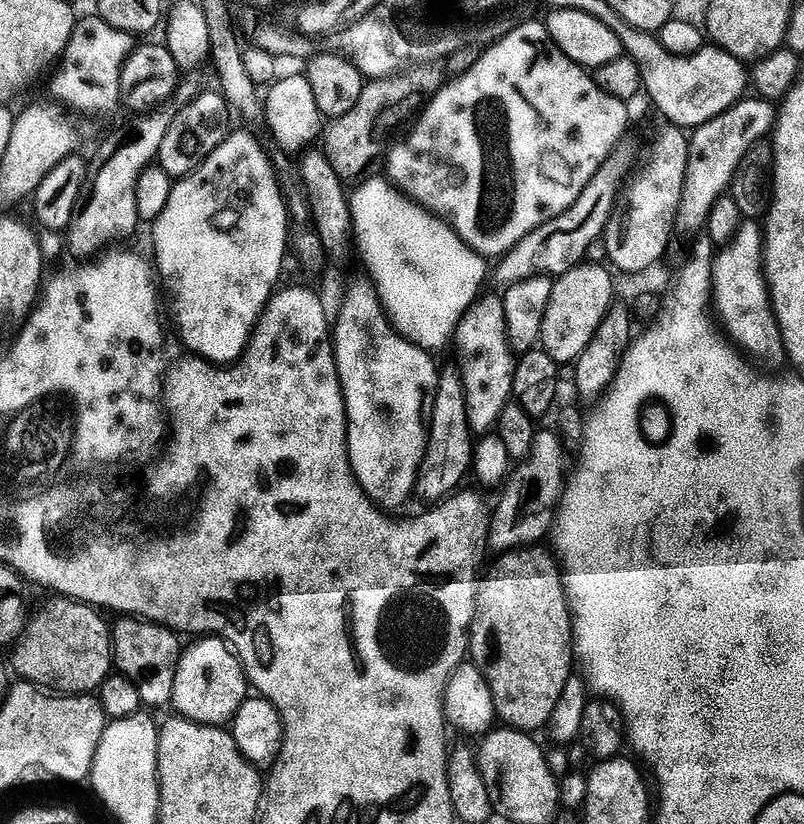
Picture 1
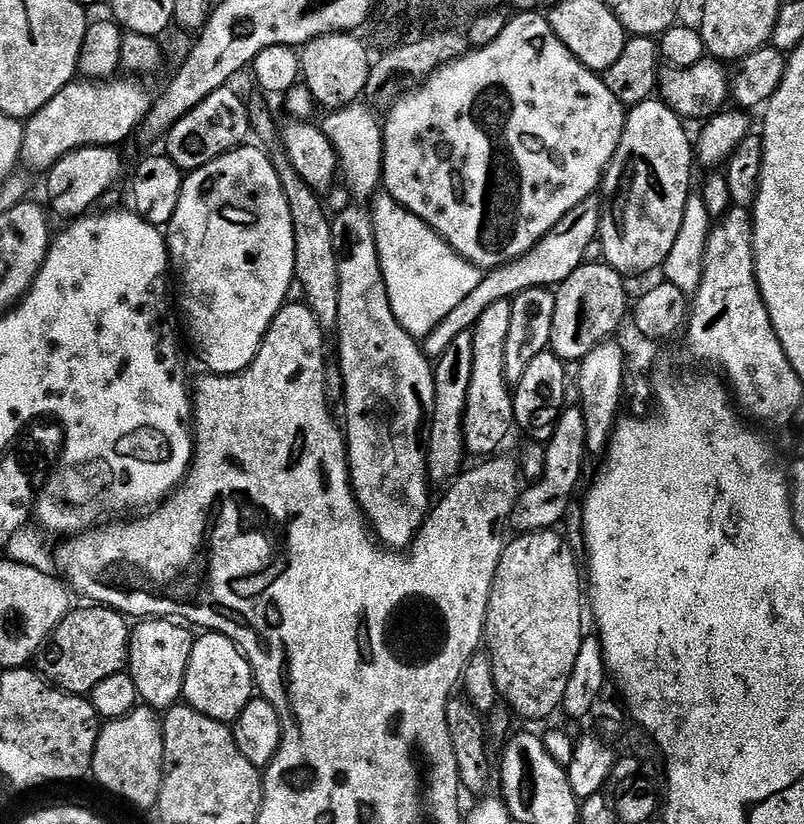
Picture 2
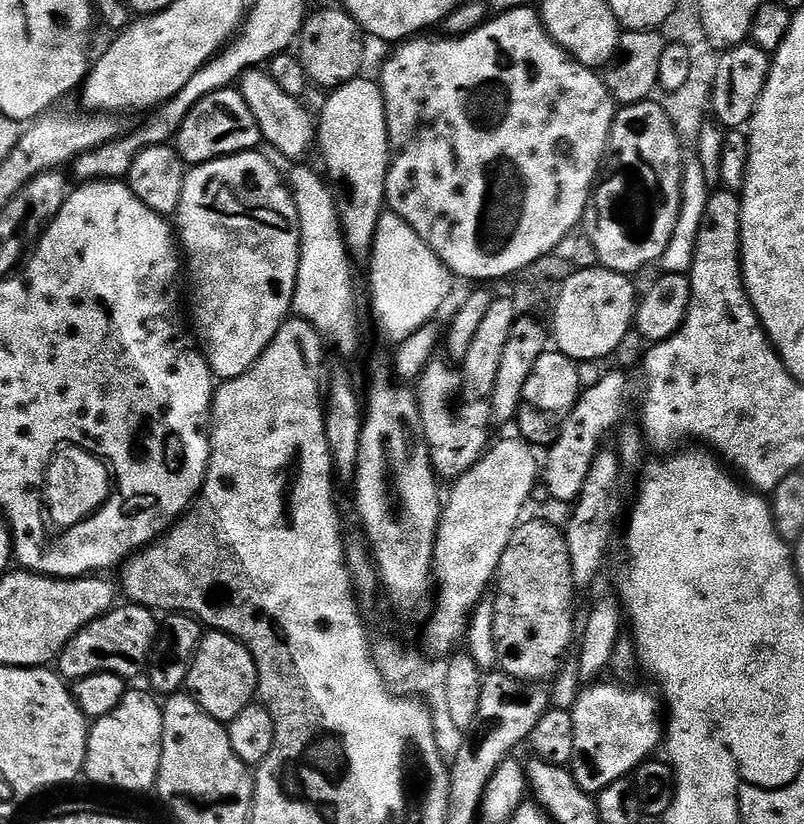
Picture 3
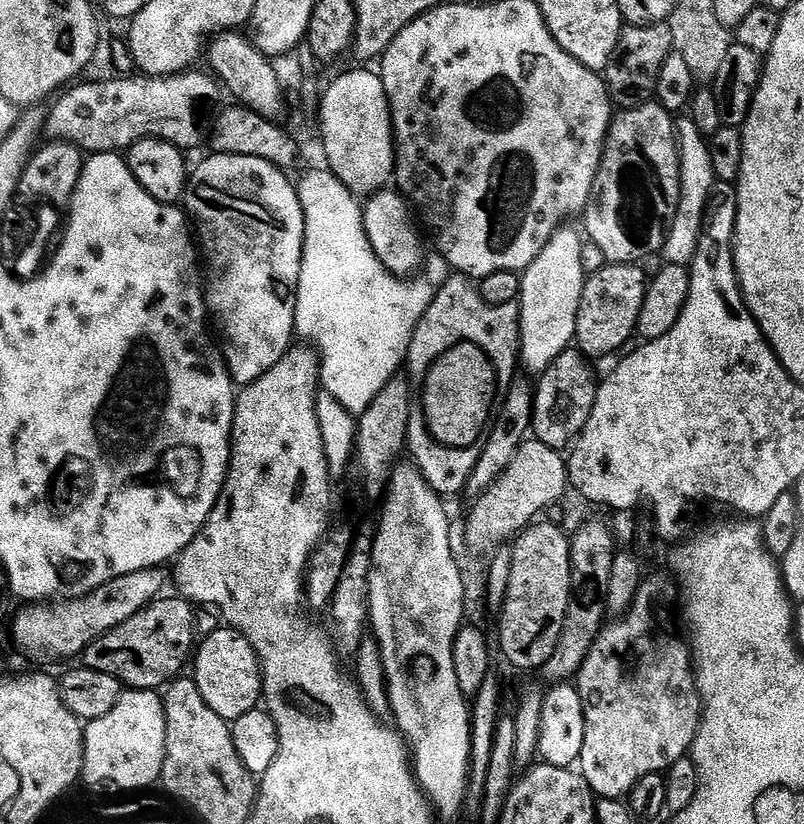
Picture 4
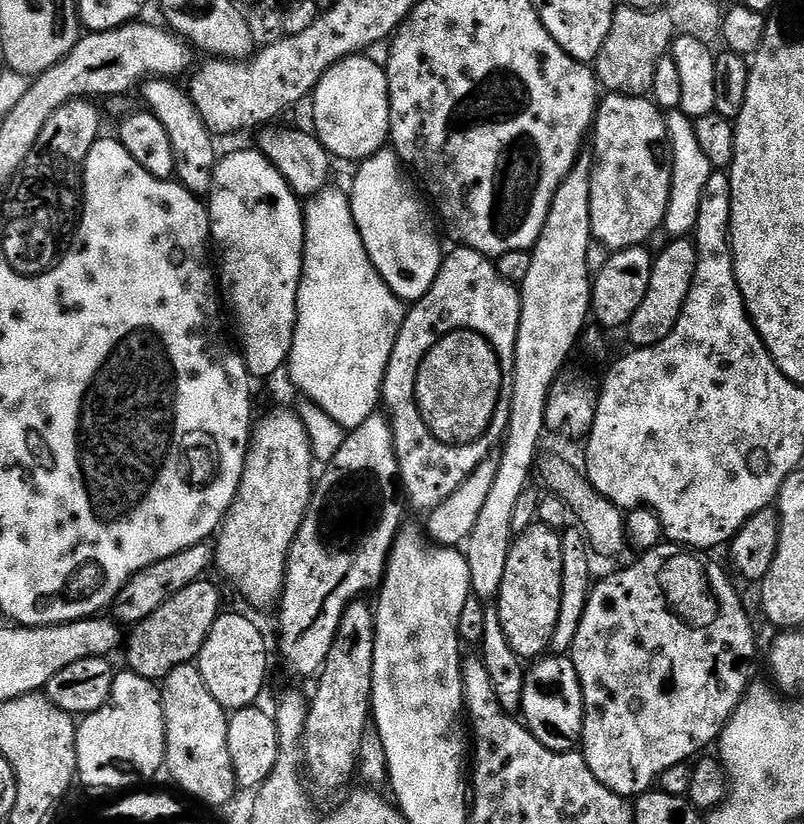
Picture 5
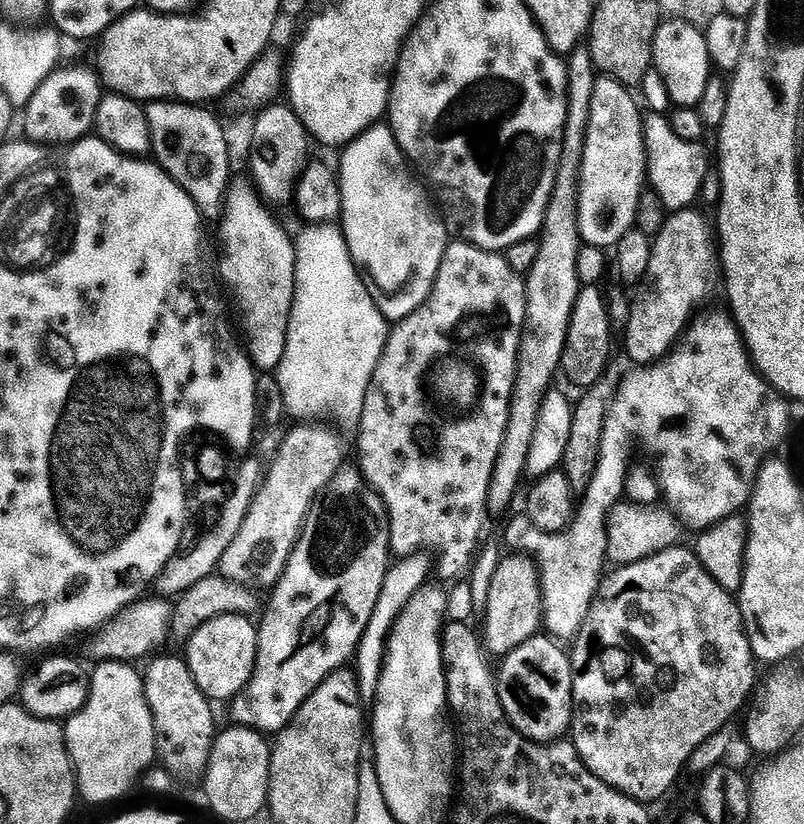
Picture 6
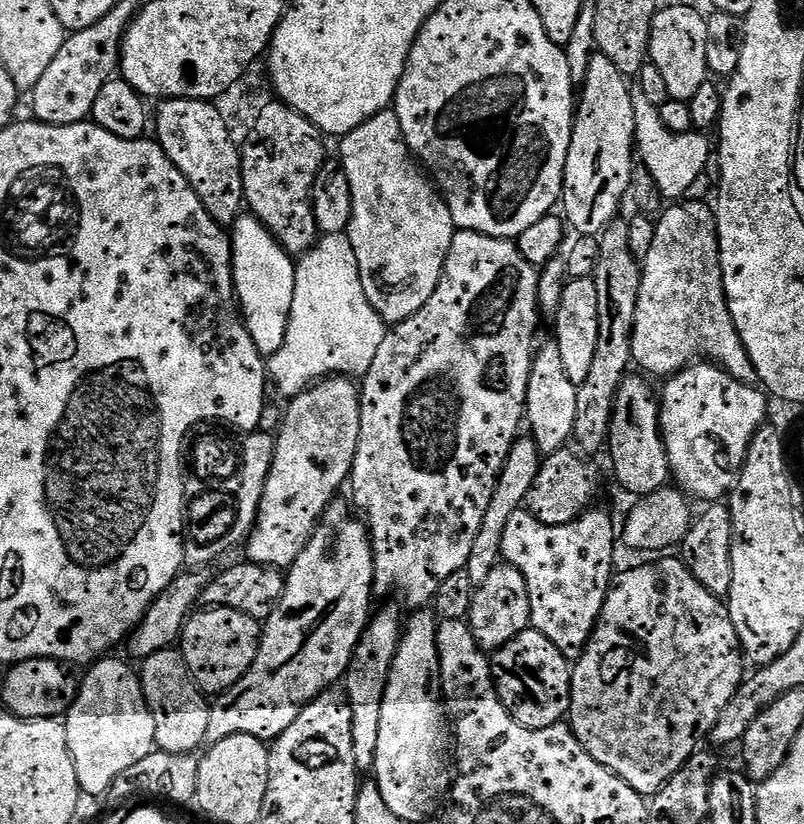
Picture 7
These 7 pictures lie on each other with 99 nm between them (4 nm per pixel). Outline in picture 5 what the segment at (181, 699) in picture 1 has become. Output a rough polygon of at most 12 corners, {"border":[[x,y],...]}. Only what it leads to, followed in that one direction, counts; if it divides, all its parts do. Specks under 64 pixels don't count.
{"border":[[225,611],[200,647],[206,690],[250,708],[268,674],[268,644]]}

